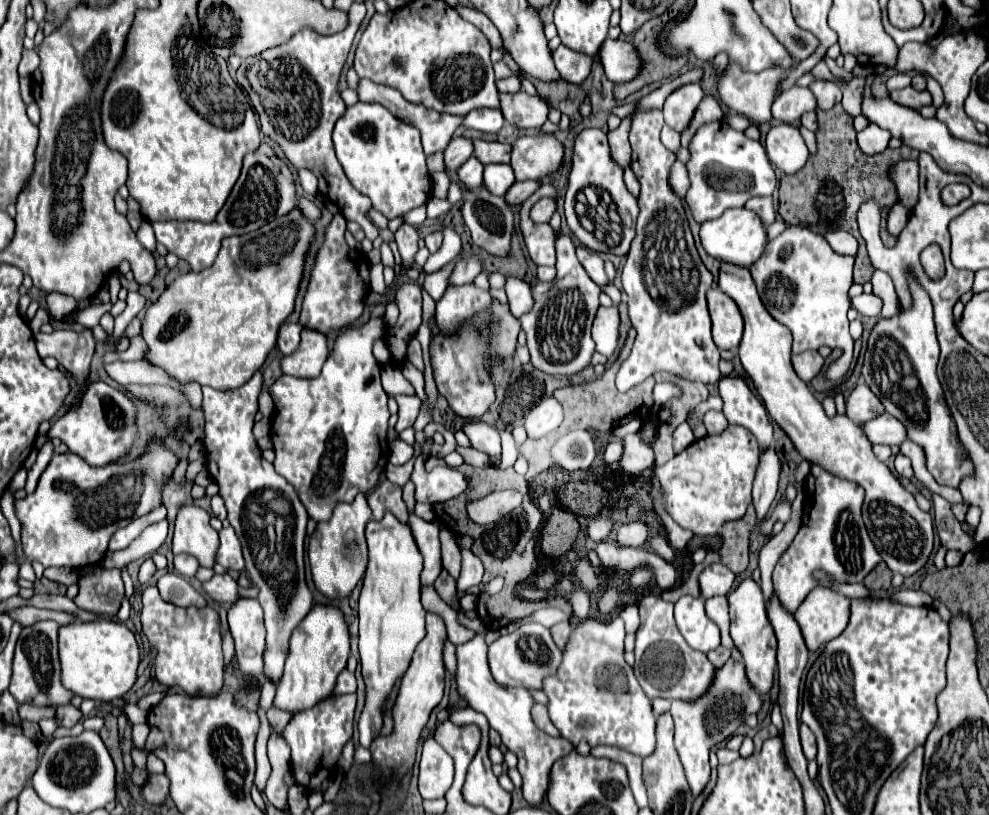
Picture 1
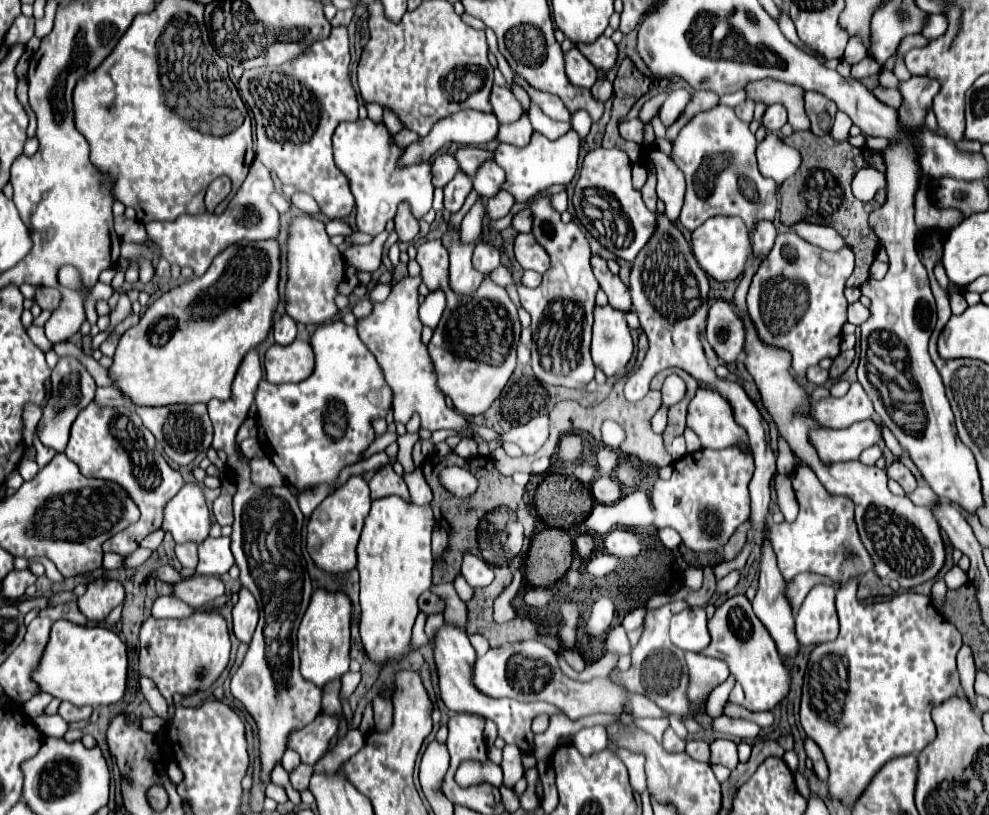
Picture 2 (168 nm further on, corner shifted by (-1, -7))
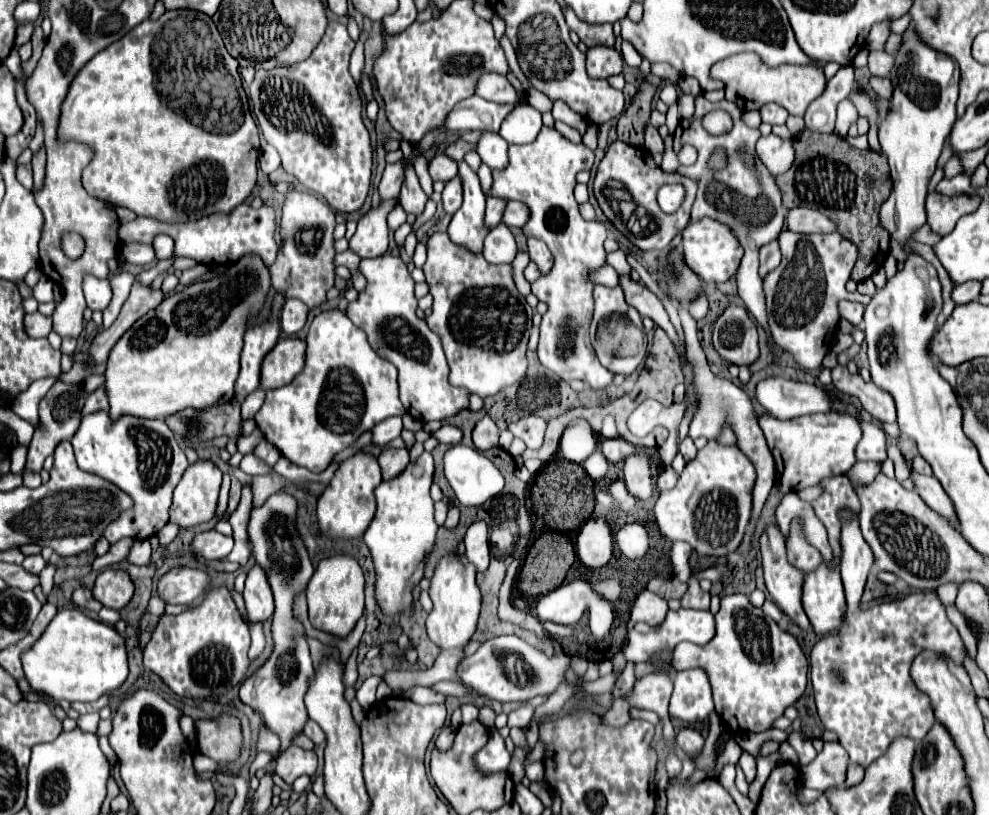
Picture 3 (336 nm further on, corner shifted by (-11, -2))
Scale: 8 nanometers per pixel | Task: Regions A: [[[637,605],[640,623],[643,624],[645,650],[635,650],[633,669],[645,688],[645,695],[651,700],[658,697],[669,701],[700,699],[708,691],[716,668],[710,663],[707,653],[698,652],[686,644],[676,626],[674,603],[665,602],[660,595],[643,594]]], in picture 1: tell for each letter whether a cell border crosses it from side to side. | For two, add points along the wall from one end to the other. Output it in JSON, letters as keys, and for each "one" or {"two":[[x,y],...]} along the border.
{"A":"one"}

